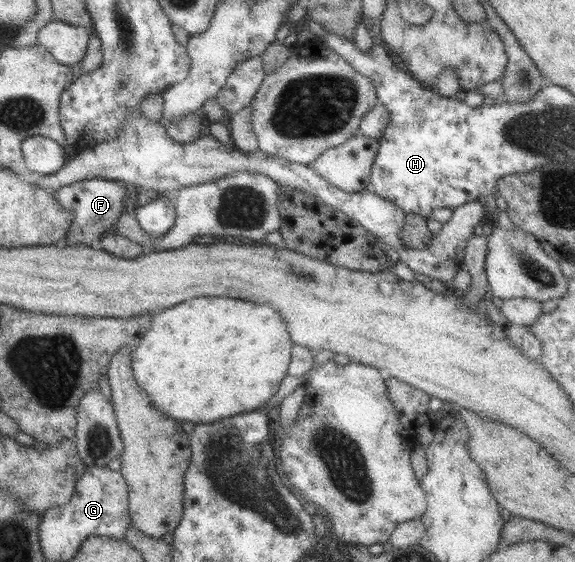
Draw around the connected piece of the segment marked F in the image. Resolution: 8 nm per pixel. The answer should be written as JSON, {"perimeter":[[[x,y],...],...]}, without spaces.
{"perimeter":[[[104,178],[78,180],[52,191],[54,201],[72,214],[71,224],[66,230],[62,242],[65,245],[94,246],[103,231],[116,223],[124,212],[126,184]]]}

